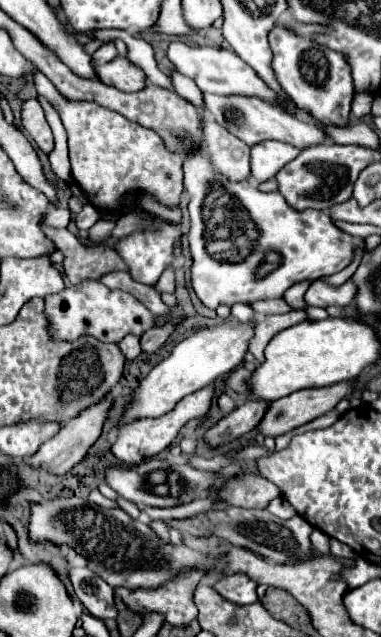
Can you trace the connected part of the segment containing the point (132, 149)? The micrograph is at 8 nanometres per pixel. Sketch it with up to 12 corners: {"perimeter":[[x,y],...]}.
{"perimeter":[[66,100],[60,114],[72,178],[100,212],[126,194],[178,206],[182,156],[96,102]]}

